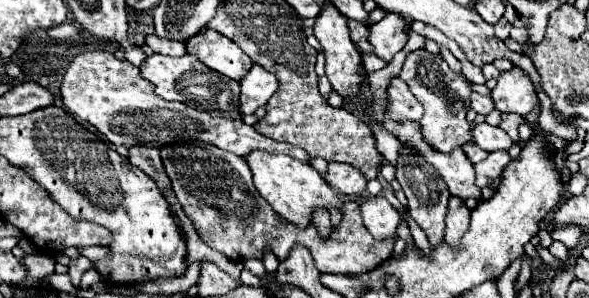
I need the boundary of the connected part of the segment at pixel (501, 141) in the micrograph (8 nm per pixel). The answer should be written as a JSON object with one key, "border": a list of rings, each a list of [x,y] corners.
{"border":[[[477,124],[473,128],[473,140],[479,148],[487,152],[495,150],[509,150],[513,146],[513,140],[499,128],[499,126],[489,126],[489,124]]]}

